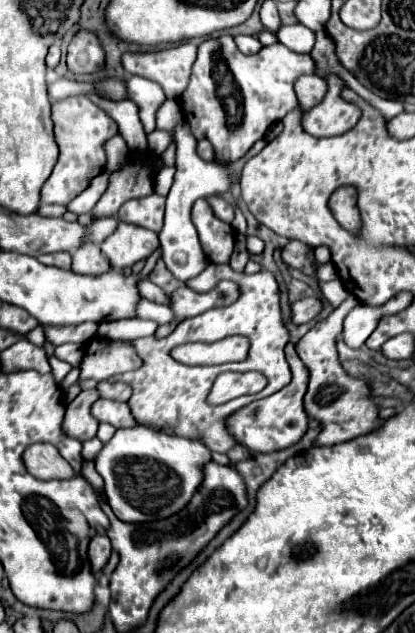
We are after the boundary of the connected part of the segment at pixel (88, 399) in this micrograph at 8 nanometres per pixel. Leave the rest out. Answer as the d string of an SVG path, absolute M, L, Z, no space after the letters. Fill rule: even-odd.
M97 389L83 390L67 405L62 423L65 436L75 440L89 440L96 436L99 422L91 415L90 408L99 398Z

